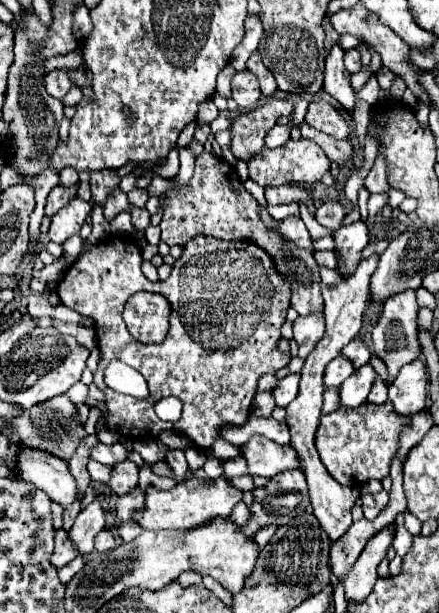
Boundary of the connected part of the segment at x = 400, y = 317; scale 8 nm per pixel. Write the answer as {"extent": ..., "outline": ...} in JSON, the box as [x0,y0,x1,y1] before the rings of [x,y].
{"extent":[373,291,419,379],"outline":[[[401,291],[399,295],[391,295],[383,305],[383,315],[373,329],[373,351],[387,365],[389,377],[395,379],[399,369],[415,361],[419,357],[419,341],[417,341],[417,301],[415,291]]]}

